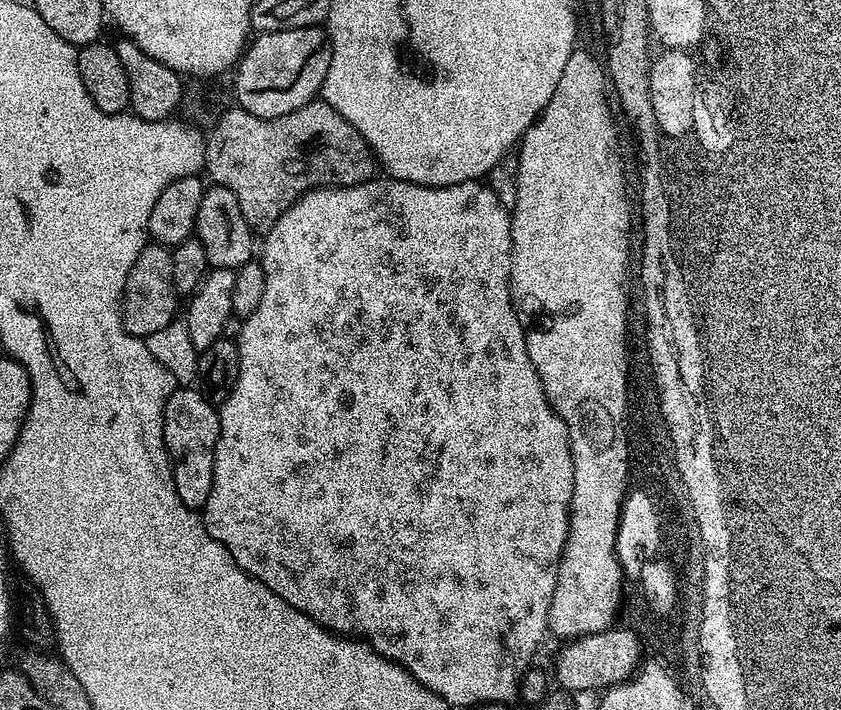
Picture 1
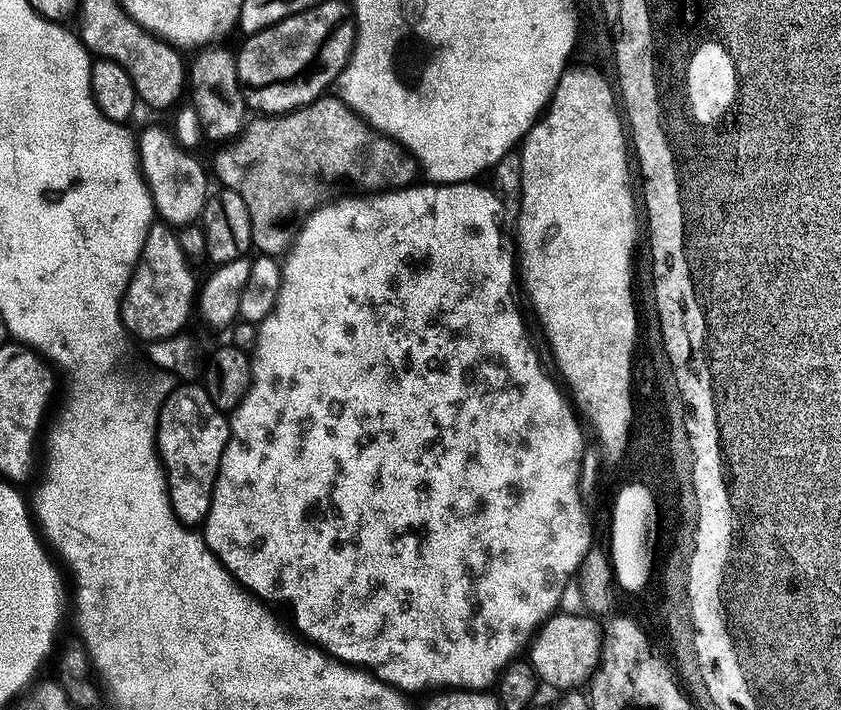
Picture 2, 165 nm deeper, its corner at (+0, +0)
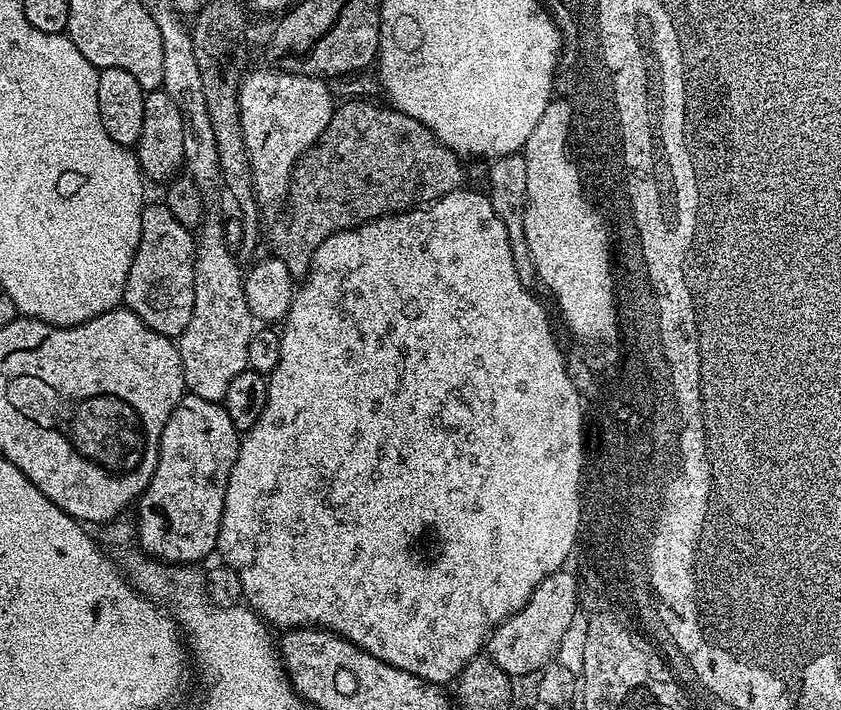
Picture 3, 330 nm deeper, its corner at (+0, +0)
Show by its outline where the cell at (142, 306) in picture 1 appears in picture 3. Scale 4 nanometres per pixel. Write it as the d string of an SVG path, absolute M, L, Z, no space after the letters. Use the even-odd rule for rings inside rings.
M158 202L145 205L139 246L123 288L122 302L147 328L163 336L179 337L192 318L196 248L193 231L182 226L167 207Z

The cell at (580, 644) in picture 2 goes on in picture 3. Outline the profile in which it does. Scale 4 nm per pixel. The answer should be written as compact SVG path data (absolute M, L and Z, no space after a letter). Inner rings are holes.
M568 570L552 572L544 579L534 591L532 597L524 603L513 616L507 616L505 620L493 630L491 636L486 641L487 655L494 661L506 675L513 678L528 676L539 673L557 655L560 643L563 642L563 635L566 634L572 620L578 611L578 601L576 602L576 582L577 577L572 577Z

